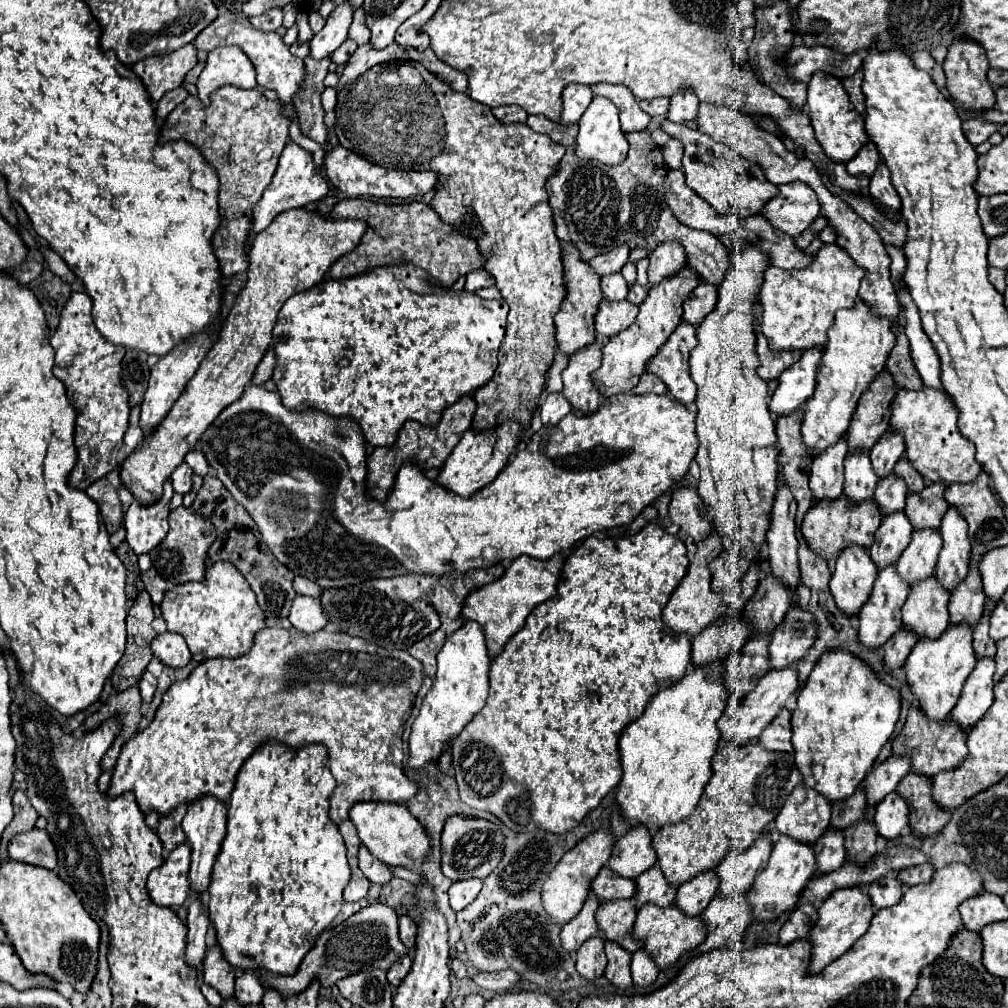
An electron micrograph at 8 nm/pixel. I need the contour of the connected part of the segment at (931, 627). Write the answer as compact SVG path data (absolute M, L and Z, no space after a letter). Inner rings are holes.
M928 577L928 581L920 581L920 585L910 589L910 595L902 607L902 621L918 637L936 639L950 623L948 601L948 589L944 589L936 577Z

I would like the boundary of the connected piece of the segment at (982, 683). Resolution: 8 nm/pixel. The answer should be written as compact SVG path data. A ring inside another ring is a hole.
M980 657L974 671L968 675L956 709L950 717L964 729L972 729L978 719L984 717L994 701L994 669L996 661L992 657Z

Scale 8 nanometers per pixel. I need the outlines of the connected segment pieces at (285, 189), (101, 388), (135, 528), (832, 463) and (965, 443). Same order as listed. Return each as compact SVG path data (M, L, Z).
M290 141L280 155L280 163L278 163L278 169L276 169L276 175L274 175L272 183L266 187L262 199L254 207L252 233L258 233L258 231L266 229L276 219L278 213L288 211L288 209L296 209L296 207L304 207L304 205L314 203L314 201L320 201L322 197L328 195L328 191L330 191L328 181L326 181L322 169L316 167L312 153L306 151L304 147L300 147L298 143Z
M76 291L70 295L70 299L66 301L62 313L60 313L60 325L54 331L54 335L50 337L50 345L56 351L56 363L54 363L54 375L66 385L66 393L70 403L74 405L78 419L76 419L76 449L78 449L78 461L76 467L72 469L68 483L76 489L86 489L88 485L92 485L92 481L98 481L100 477L104 477L106 473L110 473L112 469L116 469L118 465L118 451L122 447L122 437L128 429L128 415L130 415L130 407L128 407L128 391L123 385L121 379L122 357L126 353L126 349L120 345L112 345L108 343L100 331L94 327L92 321L92 299L88 293L84 291Z
M164 483L162 497L152 505L142 505L140 501L132 501L132 505L126 511L124 527L126 527L126 539L134 553L148 553L154 549L168 533L168 505L172 499L172 483Z
M848 435L840 437L836 445L830 445L820 457L814 457L812 475L810 475L810 489L814 501L818 499L836 499L842 493L844 483L844 459L848 455Z
M924 387L920 391L900 389L890 411L890 425L904 435L906 457L920 471L924 481L934 483L942 479L948 485L966 483L982 471L980 463L974 459L974 445L956 427L956 405L952 405L952 397L948 397L946 391L932 387Z

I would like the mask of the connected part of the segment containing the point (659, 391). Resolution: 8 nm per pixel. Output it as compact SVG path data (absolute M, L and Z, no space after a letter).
M644 373L638 381L638 385L632 389L634 395L644 395L644 393L656 393L656 395L666 395L668 389L664 385L664 381L660 381L660 377L652 375L652 373Z

